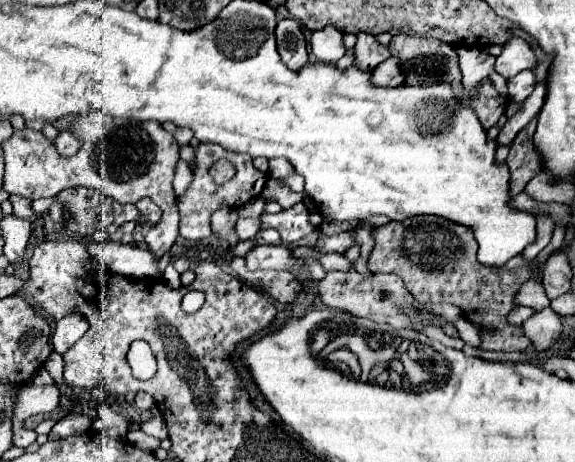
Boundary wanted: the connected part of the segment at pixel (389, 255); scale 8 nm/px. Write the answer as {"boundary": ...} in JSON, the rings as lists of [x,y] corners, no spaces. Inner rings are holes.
{"boundary":[[[412,216],[402,222],[390,222],[374,230],[376,246],[370,254],[368,268],[372,274],[396,274],[418,302],[448,302],[462,310],[464,318],[476,326],[496,326],[496,332],[482,330],[484,350],[498,352],[524,352],[530,340],[522,334],[520,326],[506,324],[506,316],[516,308],[514,294],[532,276],[534,264],[526,264],[522,256],[512,258],[500,268],[482,266],[476,260],[476,240],[472,230],[446,222],[440,216]]]}

